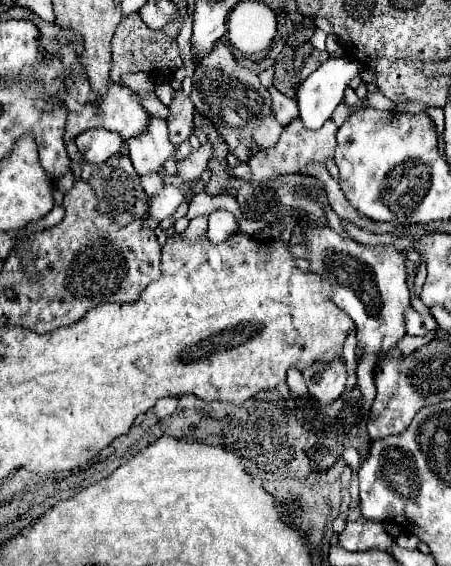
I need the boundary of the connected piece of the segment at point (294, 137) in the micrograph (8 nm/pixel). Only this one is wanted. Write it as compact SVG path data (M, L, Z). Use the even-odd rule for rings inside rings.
M299 118L289 122L283 132L279 142L273 148L259 150L257 154L251 156L249 168L251 168L251 180L249 182L262 182L273 180L279 175L293 174L305 170L307 166L325 166L327 160L333 160L333 150L335 150L335 132L337 126L333 120L327 120L323 128L319 130L307 130Z

